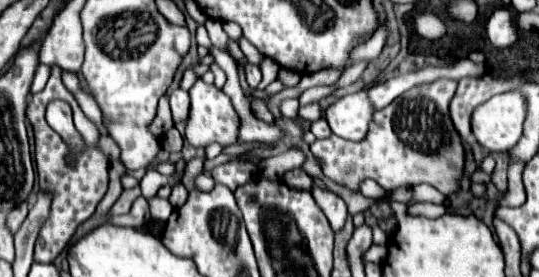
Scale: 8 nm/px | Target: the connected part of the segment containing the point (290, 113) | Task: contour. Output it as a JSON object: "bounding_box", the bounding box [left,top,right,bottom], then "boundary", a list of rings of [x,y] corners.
{"bounding_box":[280,99,300,119],"boundary":[[[288,99],[288,101],[284,101],[284,103],[280,105],[280,111],[282,111],[284,117],[294,119],[294,117],[298,117],[298,107],[300,107],[298,99]]]}

